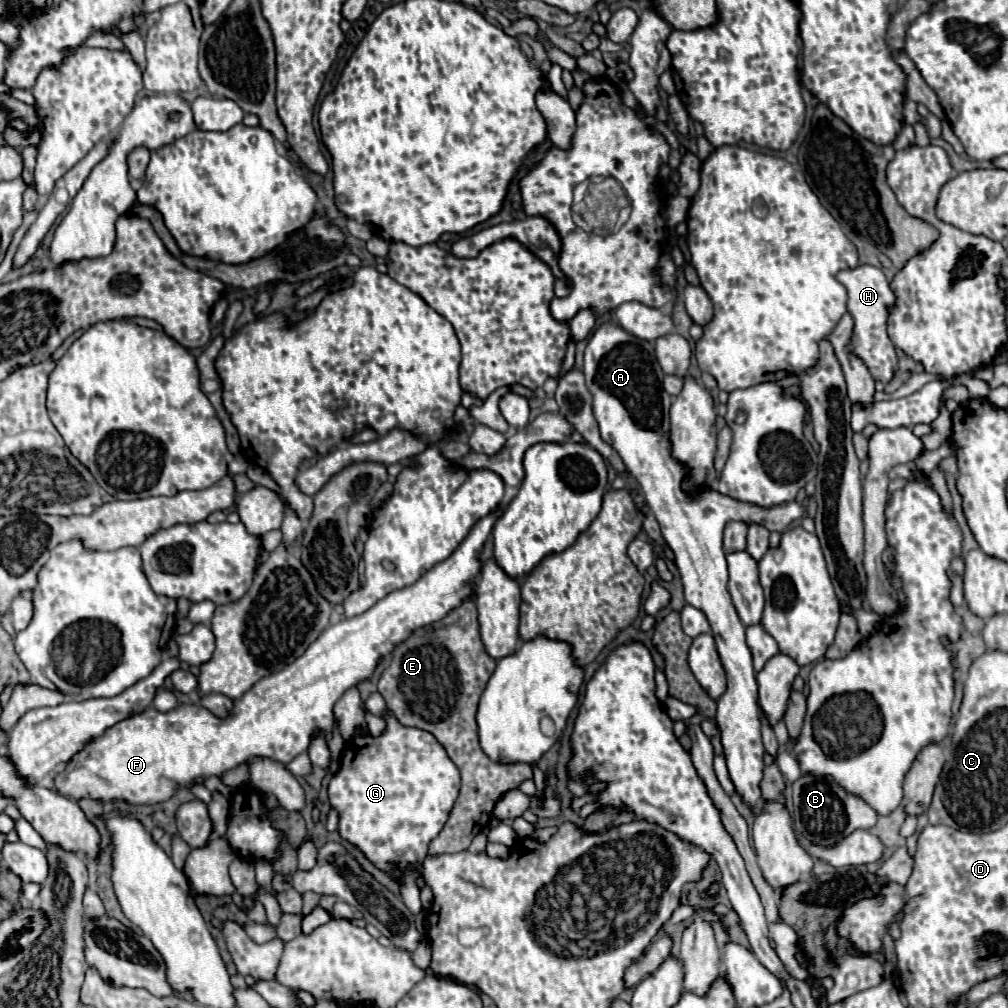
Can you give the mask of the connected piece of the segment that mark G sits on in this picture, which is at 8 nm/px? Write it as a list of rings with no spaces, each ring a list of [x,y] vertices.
[[[378,692],[362,702],[362,710],[382,716],[386,728],[380,736],[366,734],[348,742],[340,768],[328,784],[330,804],[340,814],[338,832],[344,840],[354,844],[376,868],[388,874],[400,870],[394,880],[400,884],[402,900],[410,912],[418,914],[422,904],[416,880],[422,860],[428,856],[430,840],[438,836],[456,802],[460,772],[430,732],[402,726]]]

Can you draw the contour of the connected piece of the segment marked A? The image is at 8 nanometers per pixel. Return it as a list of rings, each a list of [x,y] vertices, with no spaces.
[[[604,322],[588,338],[588,346],[584,350],[584,374],[586,386],[594,396],[594,416],[600,426],[602,440],[620,454],[628,472],[640,484],[646,504],[654,512],[666,544],[676,554],[676,566],[684,582],[686,602],[700,608],[712,626],[716,648],[728,676],[728,688],[718,698],[716,714],[724,760],[736,794],[750,810],[756,810],[760,800],[760,780],[764,776],[764,744],[760,736],[760,708],[756,704],[758,686],[756,672],[752,668],[752,654],[744,638],[744,624],[740,624],[726,588],[728,570],[722,548],[722,530],[732,520],[744,520],[746,524],[756,522],[768,530],[784,532],[792,520],[800,520],[804,516],[804,508],[798,502],[784,502],[776,508],[760,508],[756,504],[744,504],[722,496],[716,490],[700,490],[694,498],[682,492],[680,484],[688,468],[676,462],[670,454],[668,410],[672,398],[662,386],[664,372],[654,356],[654,342],[640,340],[630,332],[624,332],[618,324]]]

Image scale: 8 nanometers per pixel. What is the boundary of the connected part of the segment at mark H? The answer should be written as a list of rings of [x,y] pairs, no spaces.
[[[860,264],[856,268],[848,268],[844,272],[838,272],[836,278],[848,290],[848,312],[854,318],[854,336],[852,336],[854,352],[856,352],[856,356],[860,356],[864,360],[864,364],[872,372],[874,380],[880,380],[886,384],[894,376],[894,368],[898,364],[894,344],[890,342],[890,338],[886,334],[888,312],[896,300],[894,292],[890,290],[890,284],[888,284],[884,272],[876,266],[870,266],[870,264]]]

